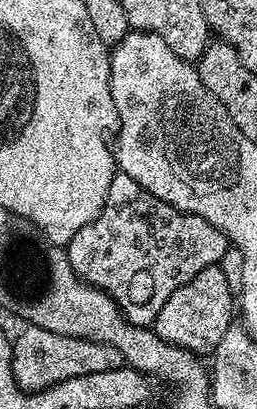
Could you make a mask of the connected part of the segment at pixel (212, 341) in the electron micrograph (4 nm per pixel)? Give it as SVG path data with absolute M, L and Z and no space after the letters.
M222 266L206 267L193 277L193 281L181 285L181 289L177 289L165 305L161 305L161 313L157 313L153 329L165 341L187 351L211 353L233 326L231 307L233 311L233 292L229 281L225 281Z

